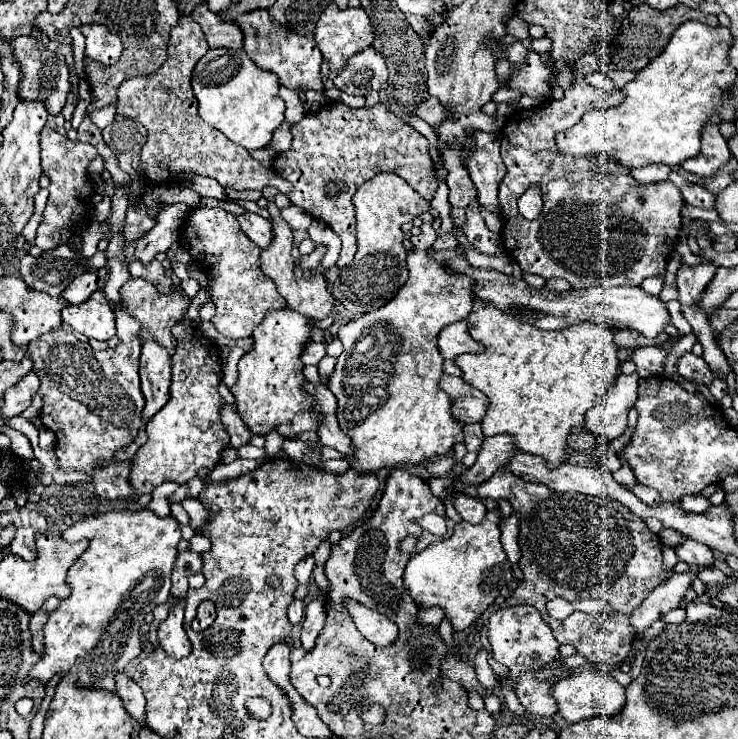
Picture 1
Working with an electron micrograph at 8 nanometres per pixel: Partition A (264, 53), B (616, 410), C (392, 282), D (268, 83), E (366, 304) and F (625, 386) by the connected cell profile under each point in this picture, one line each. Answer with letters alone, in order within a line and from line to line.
A
B F
C E
D

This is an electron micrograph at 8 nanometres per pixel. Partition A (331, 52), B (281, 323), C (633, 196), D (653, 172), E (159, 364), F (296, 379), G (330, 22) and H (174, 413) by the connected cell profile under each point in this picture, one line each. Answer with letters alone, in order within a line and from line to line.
A G
B F
C
D
E
H

